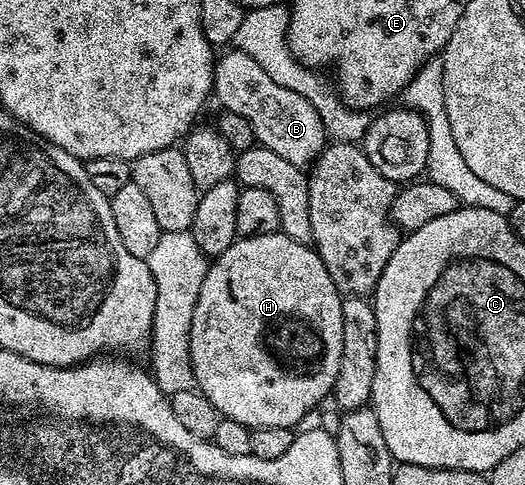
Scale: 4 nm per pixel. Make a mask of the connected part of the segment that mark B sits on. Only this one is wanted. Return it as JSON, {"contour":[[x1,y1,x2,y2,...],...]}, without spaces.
{"contour":[[230,49,222,54,217,56,214,65,213,98,218,98,225,110,244,117,244,121,252,125,252,133,261,146,272,149,272,153,284,157,284,161,292,161,297,167,306,169,313,165,328,145,320,113,316,113,300,93,276,85,276,81,248,57,248,53]]}

